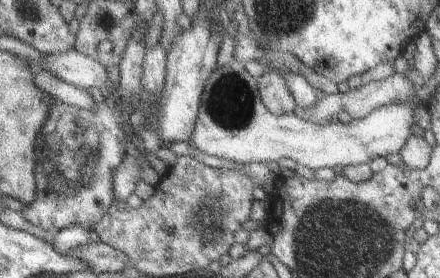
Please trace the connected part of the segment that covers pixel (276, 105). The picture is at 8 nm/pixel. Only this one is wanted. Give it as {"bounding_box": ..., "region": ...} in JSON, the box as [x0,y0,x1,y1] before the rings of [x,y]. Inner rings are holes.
{"bounding_box":[255,70,296,116],"region":[[[277,70],[257,73],[255,79],[259,99],[268,113],[279,116],[293,112],[296,107],[293,97]]]}

